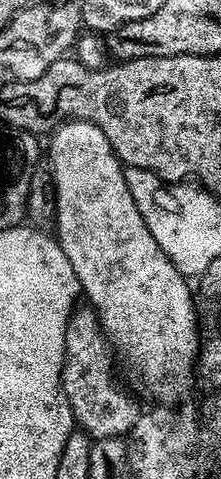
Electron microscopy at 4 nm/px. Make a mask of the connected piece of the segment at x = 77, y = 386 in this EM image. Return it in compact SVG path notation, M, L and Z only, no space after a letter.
M90 306L82 307L73 309L70 324L66 328L66 361L62 371L62 385L72 406L75 425L94 442L129 437L138 421L140 407L122 389L122 384L114 373L116 352L102 333L102 323L99 322L97 313Z

